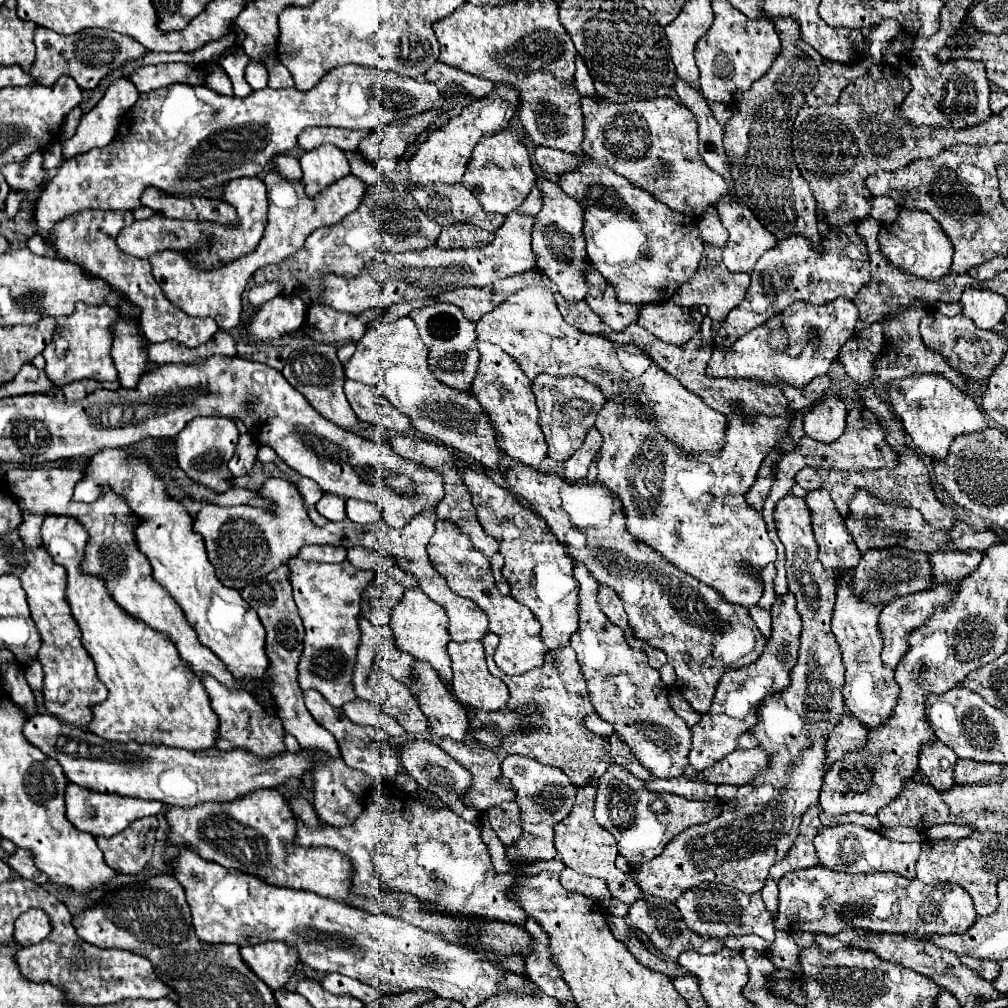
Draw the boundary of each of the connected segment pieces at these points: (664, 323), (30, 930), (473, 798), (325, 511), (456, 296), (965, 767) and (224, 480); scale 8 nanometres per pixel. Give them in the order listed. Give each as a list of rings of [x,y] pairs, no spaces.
[[[672,302],[644,304],[640,306],[638,324],[658,336],[664,342],[682,344],[690,340],[696,332],[696,326],[702,322],[702,314],[694,312],[692,320],[686,318],[684,310]]]
[[[34,908],[34,910],[28,910],[18,916],[14,940],[16,940],[16,944],[28,946],[28,944],[36,944],[36,942],[44,940],[48,936],[48,932],[52,932],[52,924],[48,924],[48,916],[44,916],[44,912],[40,912],[40,908]]]
[[[440,738],[440,748],[472,774],[472,786],[462,796],[466,806],[488,810],[500,802],[514,800],[514,790],[494,784],[494,778],[500,776],[500,760],[492,750],[472,748],[468,744],[444,738]]]
[[[322,494],[320,502],[316,504],[316,510],[326,516],[328,520],[344,520],[344,500],[340,496],[332,496],[332,494]]]
[[[488,286],[486,288],[454,288],[438,296],[440,302],[450,302],[462,308],[464,316],[470,322],[478,322],[484,316],[484,312],[496,308],[504,298],[506,294],[502,290],[488,288]]]
[[[956,760],[954,780],[956,784],[986,784],[992,778],[998,778],[1002,772],[1000,764],[980,764],[976,760]]]
[[[196,418],[186,424],[186,428],[174,438],[176,444],[176,458],[178,466],[188,474],[190,480],[196,480],[198,484],[204,484],[212,488],[212,492],[226,492],[232,486],[232,472],[228,470],[228,460],[234,456],[234,448],[238,444],[238,428],[230,418]]]

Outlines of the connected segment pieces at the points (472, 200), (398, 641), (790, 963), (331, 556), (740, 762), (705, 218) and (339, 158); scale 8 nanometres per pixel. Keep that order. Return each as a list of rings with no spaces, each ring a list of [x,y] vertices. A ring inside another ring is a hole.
[[[430,184],[430,186],[416,186],[410,192],[418,206],[428,214],[428,218],[436,220],[440,226],[468,222],[482,230],[496,232],[498,226],[504,222],[501,214],[484,212],[480,202],[468,188],[462,184]]]
[[[410,588],[404,590],[402,600],[398,606],[392,610],[390,618],[390,628],[394,636],[396,648],[402,648],[402,652],[412,654],[416,660],[428,662],[440,676],[440,680],[446,684],[448,692],[452,692],[452,668],[450,668],[450,656],[448,656],[448,642],[452,640],[448,636],[448,616],[444,608],[440,608],[436,602],[432,602],[420,588]]]
[[[778,930],[776,940],[768,948],[768,958],[774,962],[774,966],[792,970],[796,974],[796,978],[798,978],[800,976],[798,952],[800,952],[800,948],[792,940],[792,936],[788,932],[784,932],[784,930]]]
[[[304,546],[298,556],[308,562],[342,562],[346,560],[346,550],[340,546]]]
[[[760,748],[736,750],[728,754],[724,760],[720,760],[716,766],[706,768],[702,776],[708,784],[742,786],[748,784],[764,768],[766,760],[768,756]]]
[[[708,208],[700,220],[698,220],[698,232],[700,232],[700,238],[704,244],[710,244],[710,246],[716,246],[716,248],[722,248],[722,242],[720,242],[720,218],[718,218],[718,212],[716,208]]]
[[[320,146],[308,150],[300,158],[302,172],[304,172],[304,188],[308,198],[314,198],[332,182],[350,174],[350,164],[346,154],[336,146]]]

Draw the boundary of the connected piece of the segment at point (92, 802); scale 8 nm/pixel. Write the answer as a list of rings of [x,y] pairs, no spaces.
[[[68,784],[64,798],[66,798],[68,822],[76,830],[88,832],[94,838],[98,838],[98,836],[110,838],[110,836],[122,832],[132,820],[152,816],[162,810],[162,804],[156,800],[138,800],[138,798],[126,798],[126,796],[118,796],[118,794],[100,794],[100,792],[88,790],[88,788],[80,788],[78,784]]]

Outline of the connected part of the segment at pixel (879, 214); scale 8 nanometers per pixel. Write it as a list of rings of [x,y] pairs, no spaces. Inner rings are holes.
[[[878,196],[872,200],[870,216],[882,224],[890,224],[898,216],[898,204],[894,200],[890,200],[888,196]]]

